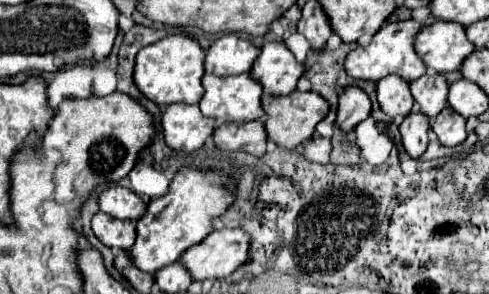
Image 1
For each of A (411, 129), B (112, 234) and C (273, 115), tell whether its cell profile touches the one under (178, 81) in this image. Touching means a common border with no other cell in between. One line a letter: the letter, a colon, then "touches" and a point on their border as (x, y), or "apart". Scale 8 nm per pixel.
A: apart
B: apart
C: apart

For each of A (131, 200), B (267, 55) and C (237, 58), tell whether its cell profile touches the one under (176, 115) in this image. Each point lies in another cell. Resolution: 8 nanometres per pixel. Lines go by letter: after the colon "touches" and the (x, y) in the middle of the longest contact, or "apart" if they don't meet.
A: apart
B: apart
C: apart

